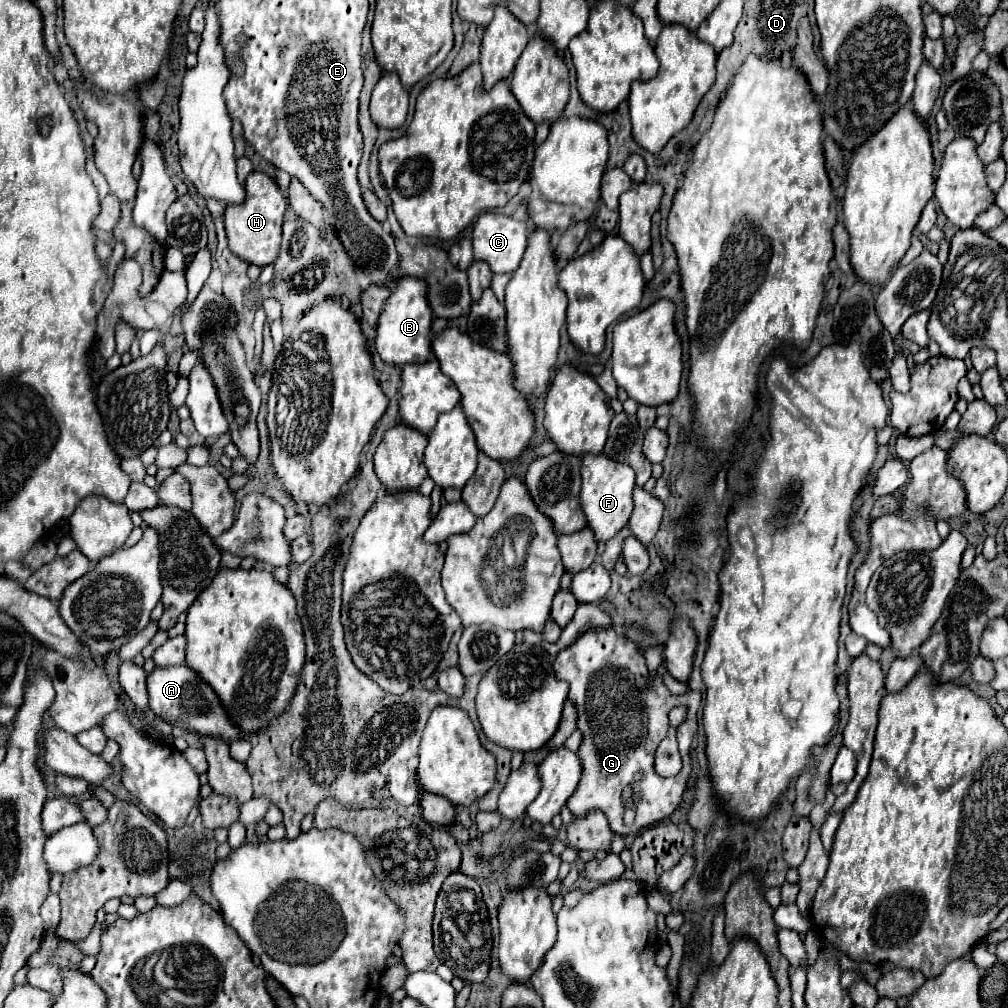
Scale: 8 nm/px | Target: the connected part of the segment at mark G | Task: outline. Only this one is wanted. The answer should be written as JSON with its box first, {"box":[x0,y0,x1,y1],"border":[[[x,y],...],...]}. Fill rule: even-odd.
{"box":[553,628,701,836],"border":[[[603,628],[589,629],[583,636],[579,636],[579,640],[575,640],[575,644],[571,644],[569,648],[565,648],[563,652],[557,654],[557,658],[553,662],[553,670],[555,670],[555,676],[559,680],[569,682],[569,686],[571,686],[569,688],[569,700],[577,708],[577,728],[583,734],[583,742],[577,750],[577,756],[583,762],[583,774],[581,774],[581,780],[579,780],[575,792],[567,800],[567,808],[571,810],[571,814],[575,818],[583,818],[591,810],[601,810],[607,816],[611,830],[615,834],[621,834],[621,836],[637,834],[641,828],[669,818],[677,810],[677,806],[681,804],[683,792],[687,788],[687,778],[691,772],[689,748],[691,748],[691,740],[697,732],[697,710],[701,704],[701,694],[689,690],[683,696],[673,696],[665,688],[665,684],[659,676],[653,676],[653,682],[649,686],[647,684],[649,670],[645,666],[643,652],[631,640],[617,634],[613,628],[607,630]],[[675,706],[687,706],[687,718],[677,728],[677,742],[679,742],[679,754],[683,760],[683,768],[677,776],[663,778],[655,772],[653,762],[655,762],[657,746],[669,730],[669,710]],[[639,770],[645,772],[645,778],[641,782],[633,782],[633,776]],[[635,790],[641,794],[639,802],[633,800]],[[627,810],[635,812],[635,820],[631,820],[631,822],[625,820]]]}

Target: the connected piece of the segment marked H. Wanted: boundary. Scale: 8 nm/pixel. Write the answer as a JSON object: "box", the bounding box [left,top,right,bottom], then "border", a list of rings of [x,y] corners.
{"box":[225,172,287,266],"border":[[[251,172],[245,182],[245,190],[247,196],[241,204],[225,208],[225,230],[229,248],[235,256],[247,260],[249,264],[267,266],[277,260],[277,252],[281,246],[281,222],[287,210],[287,198],[283,196],[277,182],[263,172]]]}

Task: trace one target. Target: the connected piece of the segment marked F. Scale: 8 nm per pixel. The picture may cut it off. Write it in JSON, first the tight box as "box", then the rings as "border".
{"box":[579,454,635,542],"border":[[[585,454],[581,458],[581,478],[583,484],[579,504],[585,512],[587,526],[595,532],[597,542],[607,542],[629,522],[629,516],[633,512],[631,492],[635,488],[635,472],[629,464],[615,462],[605,454]]]}

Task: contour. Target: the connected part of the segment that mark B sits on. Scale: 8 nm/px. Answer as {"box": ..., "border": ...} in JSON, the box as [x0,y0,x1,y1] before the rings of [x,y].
{"box":[375,278,433,366],"border":[[[401,278],[395,284],[377,322],[375,348],[381,360],[391,366],[403,366],[409,362],[425,362],[431,354],[431,320],[433,320],[433,312],[427,304],[423,280]]]}

